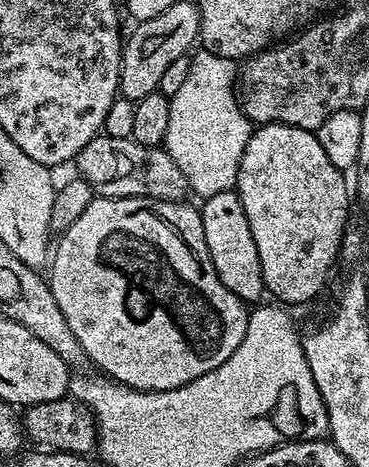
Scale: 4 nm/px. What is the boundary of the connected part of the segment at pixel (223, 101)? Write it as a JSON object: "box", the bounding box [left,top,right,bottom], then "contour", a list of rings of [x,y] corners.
{"box":[162,49,254,200],"contour":[[[203,49],[197,50],[191,60],[186,82],[170,97],[170,125],[162,147],[185,174],[189,192],[205,200],[235,188],[242,153],[254,124],[240,107],[237,64]]]}

